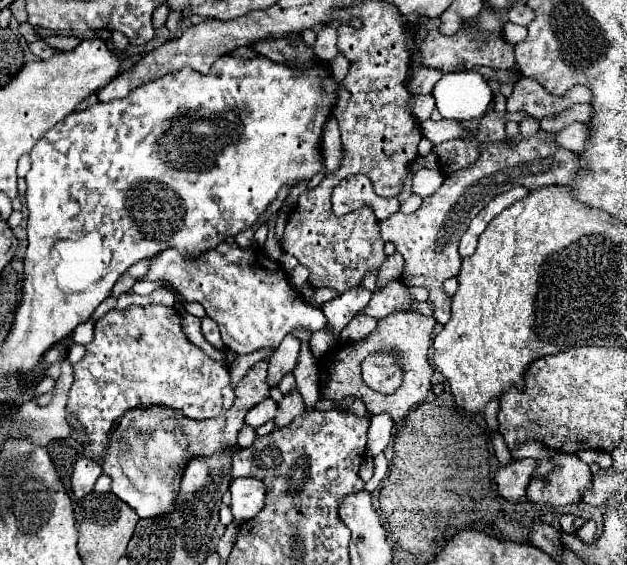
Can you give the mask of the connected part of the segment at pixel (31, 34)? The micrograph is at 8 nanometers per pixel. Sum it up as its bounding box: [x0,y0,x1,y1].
[19,23,43,43]

